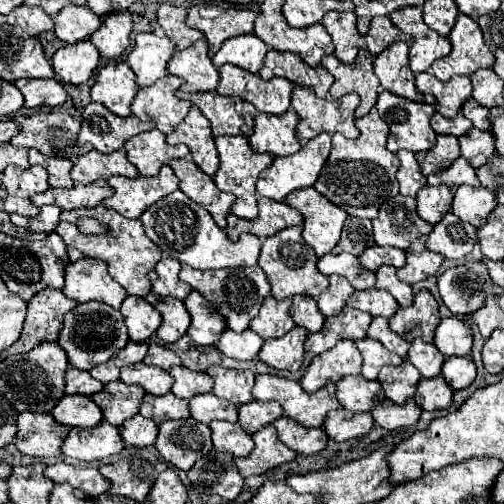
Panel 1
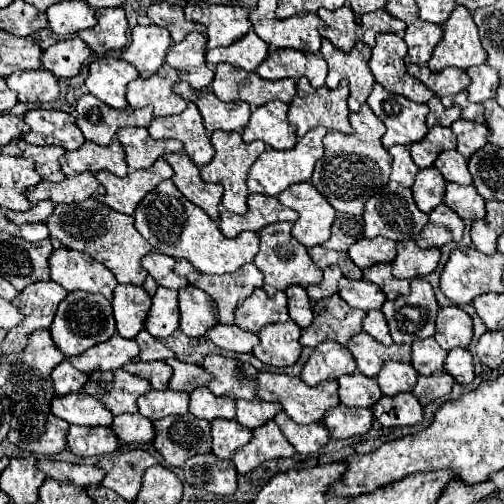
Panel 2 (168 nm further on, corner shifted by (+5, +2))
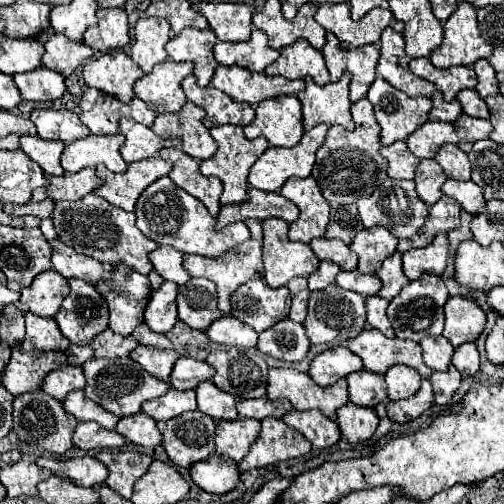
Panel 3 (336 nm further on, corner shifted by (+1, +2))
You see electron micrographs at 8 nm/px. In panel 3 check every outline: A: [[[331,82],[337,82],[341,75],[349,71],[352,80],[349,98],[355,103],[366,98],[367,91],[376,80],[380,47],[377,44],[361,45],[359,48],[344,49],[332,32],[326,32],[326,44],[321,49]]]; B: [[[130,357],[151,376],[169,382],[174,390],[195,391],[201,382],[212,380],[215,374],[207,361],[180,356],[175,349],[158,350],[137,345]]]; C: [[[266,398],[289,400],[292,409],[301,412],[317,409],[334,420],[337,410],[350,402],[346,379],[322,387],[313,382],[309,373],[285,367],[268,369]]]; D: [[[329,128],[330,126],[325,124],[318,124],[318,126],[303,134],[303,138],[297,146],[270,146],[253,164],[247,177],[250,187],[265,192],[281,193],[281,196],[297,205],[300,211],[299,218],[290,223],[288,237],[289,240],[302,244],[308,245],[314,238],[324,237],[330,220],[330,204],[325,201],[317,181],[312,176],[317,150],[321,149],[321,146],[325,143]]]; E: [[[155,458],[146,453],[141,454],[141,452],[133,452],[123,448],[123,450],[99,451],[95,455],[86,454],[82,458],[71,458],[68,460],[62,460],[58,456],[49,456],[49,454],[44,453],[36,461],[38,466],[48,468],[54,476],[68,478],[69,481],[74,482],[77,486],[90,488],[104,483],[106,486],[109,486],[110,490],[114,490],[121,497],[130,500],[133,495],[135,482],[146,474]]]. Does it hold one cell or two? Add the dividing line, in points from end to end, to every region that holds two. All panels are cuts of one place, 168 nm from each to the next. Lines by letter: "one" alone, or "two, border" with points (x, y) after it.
A: one
B: two, border (180, 357), (172, 365), (169, 381)
C: one
D: two, border (311, 175), (306, 177), (292, 176), (280, 188), (280, 192)
E: two, border (95, 455), (107, 470), (104, 482)

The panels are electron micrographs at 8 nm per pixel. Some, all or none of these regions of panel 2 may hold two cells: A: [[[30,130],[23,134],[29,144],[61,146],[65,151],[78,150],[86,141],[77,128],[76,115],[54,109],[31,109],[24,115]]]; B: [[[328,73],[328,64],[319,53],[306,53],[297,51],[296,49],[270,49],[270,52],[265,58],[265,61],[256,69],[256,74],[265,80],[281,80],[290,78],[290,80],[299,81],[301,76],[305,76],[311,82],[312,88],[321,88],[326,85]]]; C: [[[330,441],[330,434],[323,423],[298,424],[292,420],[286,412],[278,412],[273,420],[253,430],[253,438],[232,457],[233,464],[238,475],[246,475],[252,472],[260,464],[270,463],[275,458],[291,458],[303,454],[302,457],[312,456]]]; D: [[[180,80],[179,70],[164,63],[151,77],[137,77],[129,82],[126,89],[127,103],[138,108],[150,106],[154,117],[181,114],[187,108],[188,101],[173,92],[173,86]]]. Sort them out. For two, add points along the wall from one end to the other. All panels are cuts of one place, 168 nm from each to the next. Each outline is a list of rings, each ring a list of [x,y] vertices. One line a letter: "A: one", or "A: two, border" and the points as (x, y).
A: one
B: one
C: two, border (274, 420), (284, 437), (294, 447), (297, 455)
D: one

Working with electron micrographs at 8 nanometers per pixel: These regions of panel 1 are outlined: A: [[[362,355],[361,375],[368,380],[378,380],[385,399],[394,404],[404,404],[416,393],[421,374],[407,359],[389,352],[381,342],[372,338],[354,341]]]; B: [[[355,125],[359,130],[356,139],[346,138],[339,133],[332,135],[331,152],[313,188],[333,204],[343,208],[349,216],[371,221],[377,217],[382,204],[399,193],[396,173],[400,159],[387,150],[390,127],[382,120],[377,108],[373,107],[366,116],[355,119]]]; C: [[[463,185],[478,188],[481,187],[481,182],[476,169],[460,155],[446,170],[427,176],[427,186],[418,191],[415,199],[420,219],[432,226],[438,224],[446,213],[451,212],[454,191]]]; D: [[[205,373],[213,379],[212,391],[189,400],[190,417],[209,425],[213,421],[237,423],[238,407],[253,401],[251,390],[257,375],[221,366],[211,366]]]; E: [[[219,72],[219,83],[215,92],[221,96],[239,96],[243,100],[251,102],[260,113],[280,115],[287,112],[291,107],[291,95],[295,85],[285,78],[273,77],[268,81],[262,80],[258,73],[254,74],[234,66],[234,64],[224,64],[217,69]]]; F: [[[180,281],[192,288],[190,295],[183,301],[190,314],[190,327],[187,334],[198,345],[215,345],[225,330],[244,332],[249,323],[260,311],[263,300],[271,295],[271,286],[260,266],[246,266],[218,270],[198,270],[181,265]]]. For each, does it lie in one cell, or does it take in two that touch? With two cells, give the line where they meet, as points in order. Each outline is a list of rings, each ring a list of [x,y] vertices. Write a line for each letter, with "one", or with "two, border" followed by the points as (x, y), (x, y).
A: two, border (403, 359), (398, 365), (384, 365), (379, 370), (377, 379)
B: one
C: two, border (427, 185), (445, 184), (453, 191)
D: two, border (211, 393), (230, 401), (237, 407)
E: one
F: two, border (192, 291), (200, 292), (213, 305), (213, 308), (222, 318), (227, 328)

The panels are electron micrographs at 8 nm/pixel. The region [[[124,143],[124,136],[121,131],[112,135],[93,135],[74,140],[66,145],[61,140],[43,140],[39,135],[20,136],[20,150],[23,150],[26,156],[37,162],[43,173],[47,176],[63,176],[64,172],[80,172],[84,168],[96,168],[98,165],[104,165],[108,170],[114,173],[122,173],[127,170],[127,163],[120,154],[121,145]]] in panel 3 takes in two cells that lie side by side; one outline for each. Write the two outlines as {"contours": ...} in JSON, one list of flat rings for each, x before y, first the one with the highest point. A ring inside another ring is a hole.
{"contours":[[[121,131,112,135,90,134,66,145,60,158,61,166,69,173,96,168,98,165,104,165,114,173,125,172,128,165,120,154,123,143]],[[39,135,20,136,20,150,37,162,47,176,63,176,65,169,60,163,66,144,61,140,43,140]]]}

